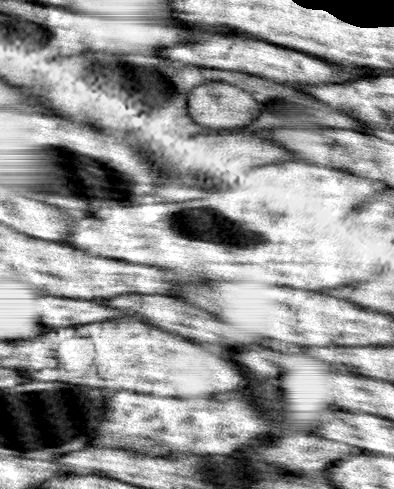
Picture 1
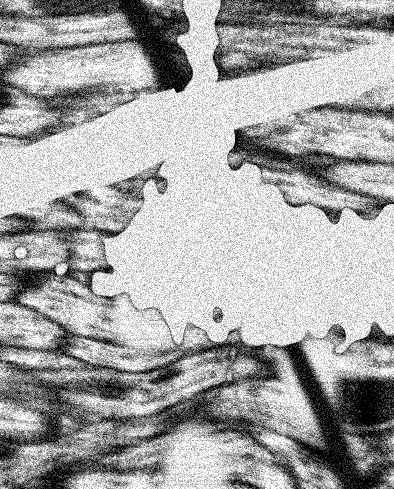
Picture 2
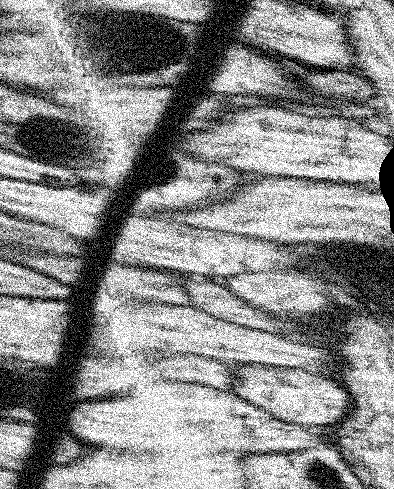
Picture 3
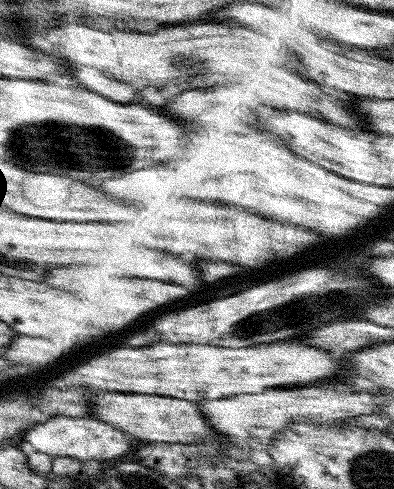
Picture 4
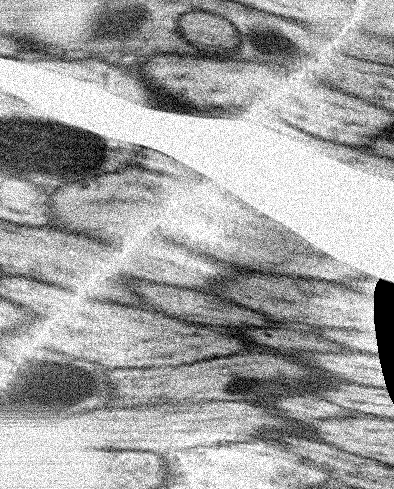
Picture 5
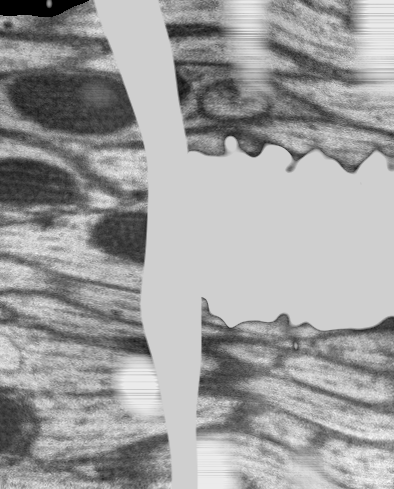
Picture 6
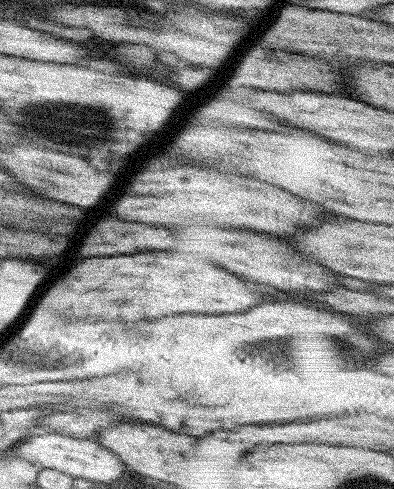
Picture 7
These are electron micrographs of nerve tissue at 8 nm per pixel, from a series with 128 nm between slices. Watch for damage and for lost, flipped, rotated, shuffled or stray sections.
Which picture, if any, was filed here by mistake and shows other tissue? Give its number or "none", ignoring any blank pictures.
none

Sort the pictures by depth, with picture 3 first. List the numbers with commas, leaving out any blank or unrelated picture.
3, 6, 1, 5, 4, 7, 2

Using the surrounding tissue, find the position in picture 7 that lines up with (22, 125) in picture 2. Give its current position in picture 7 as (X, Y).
(21, 148)

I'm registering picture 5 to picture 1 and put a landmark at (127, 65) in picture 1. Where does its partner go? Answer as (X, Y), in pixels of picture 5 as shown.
(114, 0)

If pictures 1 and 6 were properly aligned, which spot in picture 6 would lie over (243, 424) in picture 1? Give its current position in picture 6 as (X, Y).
(255, 402)

